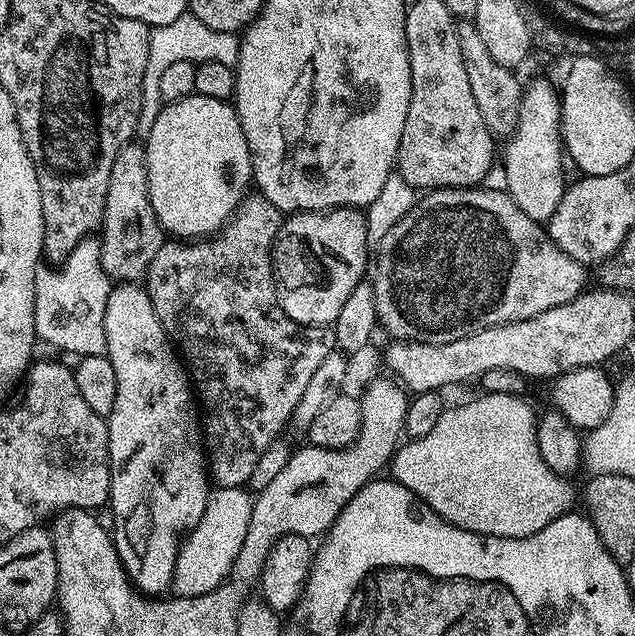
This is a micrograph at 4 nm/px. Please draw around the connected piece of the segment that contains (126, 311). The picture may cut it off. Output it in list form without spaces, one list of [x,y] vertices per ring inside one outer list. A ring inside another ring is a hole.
[[[139,283],[112,286],[105,309],[105,339],[107,360],[113,365],[113,373],[117,373],[117,401],[106,416],[111,458],[109,512],[115,518],[115,548],[135,590],[148,597],[163,597],[175,582],[180,546],[185,536],[194,531],[207,508],[209,463],[200,440],[199,443],[195,440],[196,428],[201,423],[197,395],[186,366],[153,309],[146,286]]]

